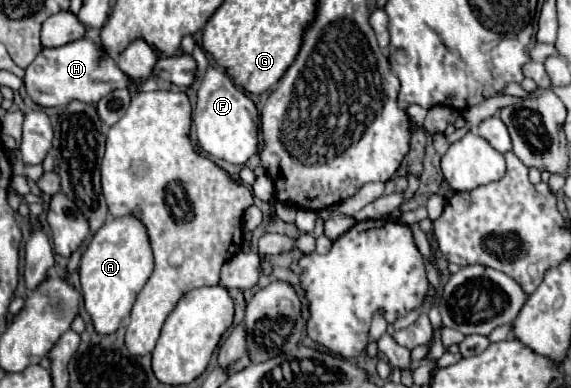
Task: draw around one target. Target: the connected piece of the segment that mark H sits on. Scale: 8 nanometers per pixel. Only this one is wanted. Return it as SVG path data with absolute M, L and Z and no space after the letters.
M81 39L81 41L73 41L69 45L63 47L55 47L55 49L43 49L33 63L25 69L25 89L27 93L33 97L33 91L57 97L57 99L45 99L45 107L51 105L65 105L71 99L77 101L85 101L85 103L97 103L101 97L105 97L107 93L111 93L113 89L125 89L129 85L129 79L125 77L125 73L121 73L121 69L117 69L117 63L103 55L103 51L89 39Z

